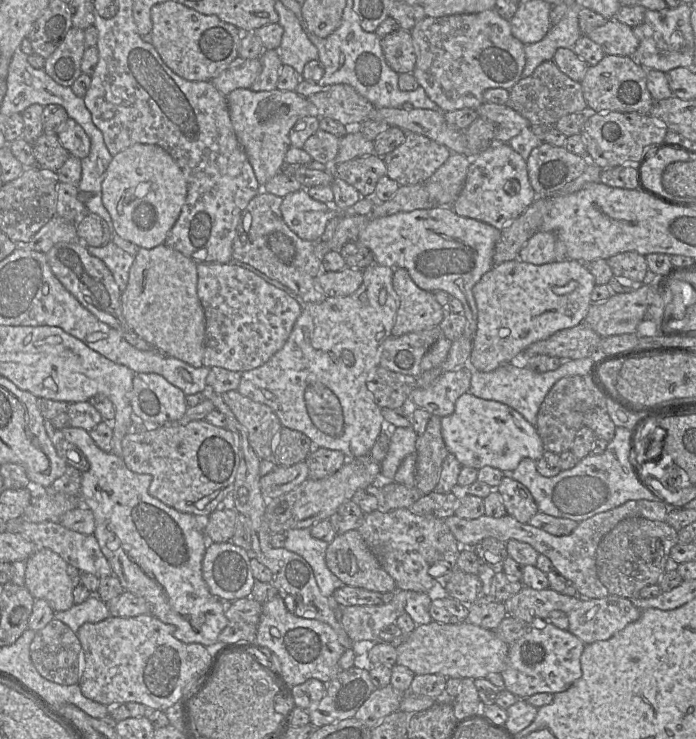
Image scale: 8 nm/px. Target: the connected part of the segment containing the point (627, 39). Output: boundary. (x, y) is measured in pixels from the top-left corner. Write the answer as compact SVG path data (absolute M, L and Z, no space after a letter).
M614 18L586 34L606 55L631 57L639 46L634 31Z

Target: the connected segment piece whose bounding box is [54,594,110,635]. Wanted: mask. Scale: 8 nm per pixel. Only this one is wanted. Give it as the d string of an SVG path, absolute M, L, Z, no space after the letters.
M96 594L90 596L70 609L54 613L54 618L66 624L76 635L80 626L86 622L98 623L110 616L110 612Z

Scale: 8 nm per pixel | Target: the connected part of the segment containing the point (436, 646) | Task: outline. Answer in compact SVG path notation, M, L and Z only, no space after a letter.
M432 620L428 624L421 624L417 625L413 632L411 632L407 639L396 647L397 650L397 659L396 664L405 666L409 668L415 675L425 675L425 674L439 674L445 676L446 678L471 678L471 679L478 679L478 678L486 678L489 673L501 673L504 669L504 665L506 664L507 654L509 650L509 645L502 641L495 631L484 629L477 625L471 624L467 620L456 623L456 624L443 624Z

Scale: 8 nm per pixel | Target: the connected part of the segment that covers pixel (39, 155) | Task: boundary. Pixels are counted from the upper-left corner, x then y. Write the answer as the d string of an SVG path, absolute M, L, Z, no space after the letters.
M43 132L32 144L37 166L43 171L57 172L71 155L60 143L57 134Z

